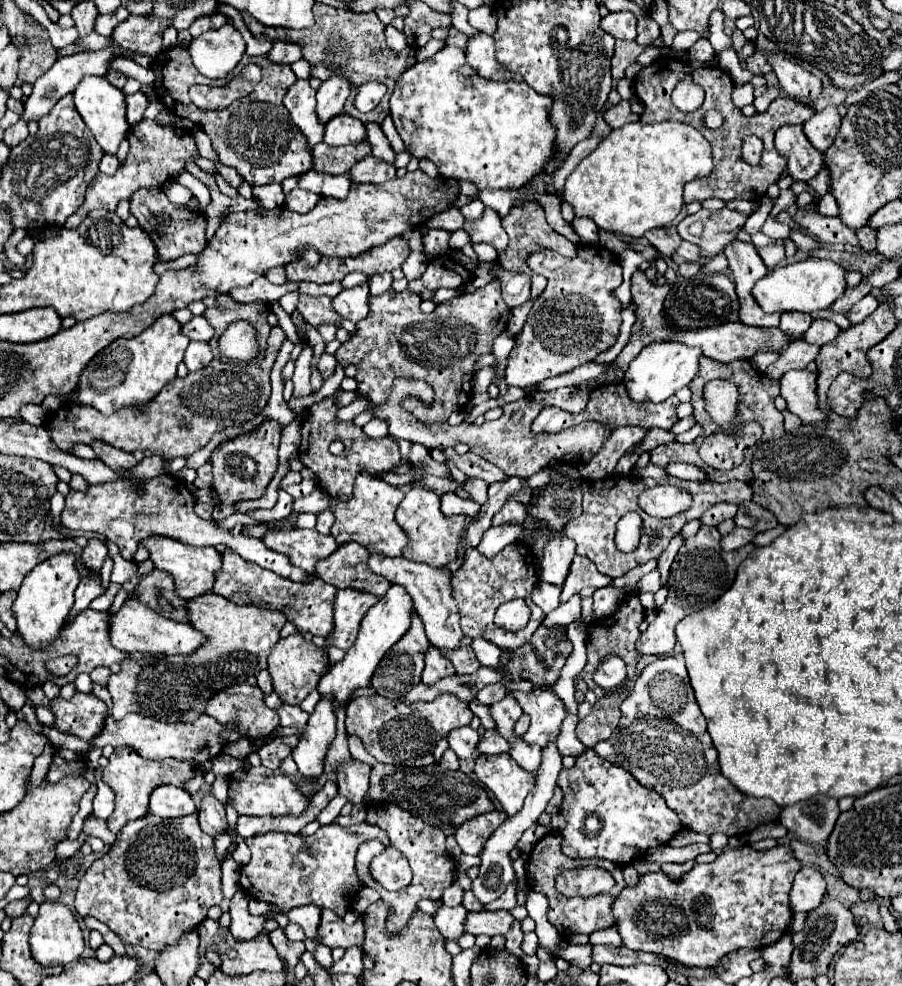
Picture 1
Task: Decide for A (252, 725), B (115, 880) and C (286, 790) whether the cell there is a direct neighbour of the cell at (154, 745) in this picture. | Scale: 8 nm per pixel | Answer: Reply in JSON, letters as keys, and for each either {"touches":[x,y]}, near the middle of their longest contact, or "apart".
{"A":{"touches":[221,723]},"B":"apart","C":"apart"}

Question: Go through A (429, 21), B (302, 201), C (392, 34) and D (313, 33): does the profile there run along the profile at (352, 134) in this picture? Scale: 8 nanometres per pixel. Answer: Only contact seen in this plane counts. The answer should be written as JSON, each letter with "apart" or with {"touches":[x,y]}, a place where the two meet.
{"A":"apart","B":"apart","C":"apart","D":{"touches":[353,117]}}

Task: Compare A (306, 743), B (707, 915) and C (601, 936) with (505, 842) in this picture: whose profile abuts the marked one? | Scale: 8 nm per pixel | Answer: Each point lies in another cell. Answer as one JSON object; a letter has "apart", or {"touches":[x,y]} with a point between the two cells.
{"A":"apart","B":"apart","C":"apart"}

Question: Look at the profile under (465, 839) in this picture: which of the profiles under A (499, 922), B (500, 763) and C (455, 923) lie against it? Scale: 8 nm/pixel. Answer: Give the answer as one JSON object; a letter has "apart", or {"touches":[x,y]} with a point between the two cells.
{"A":"apart","B":{"touches":[503,811]},"C":"apart"}

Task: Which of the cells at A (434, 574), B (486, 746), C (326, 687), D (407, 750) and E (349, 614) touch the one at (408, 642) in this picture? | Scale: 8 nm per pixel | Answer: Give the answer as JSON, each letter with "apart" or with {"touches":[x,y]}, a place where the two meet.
{"A":{"touches":[422,626]},"B":"apart","C":{"touches":[391,647]},"D":{"touches":[387,697]},"E":"apart"}

